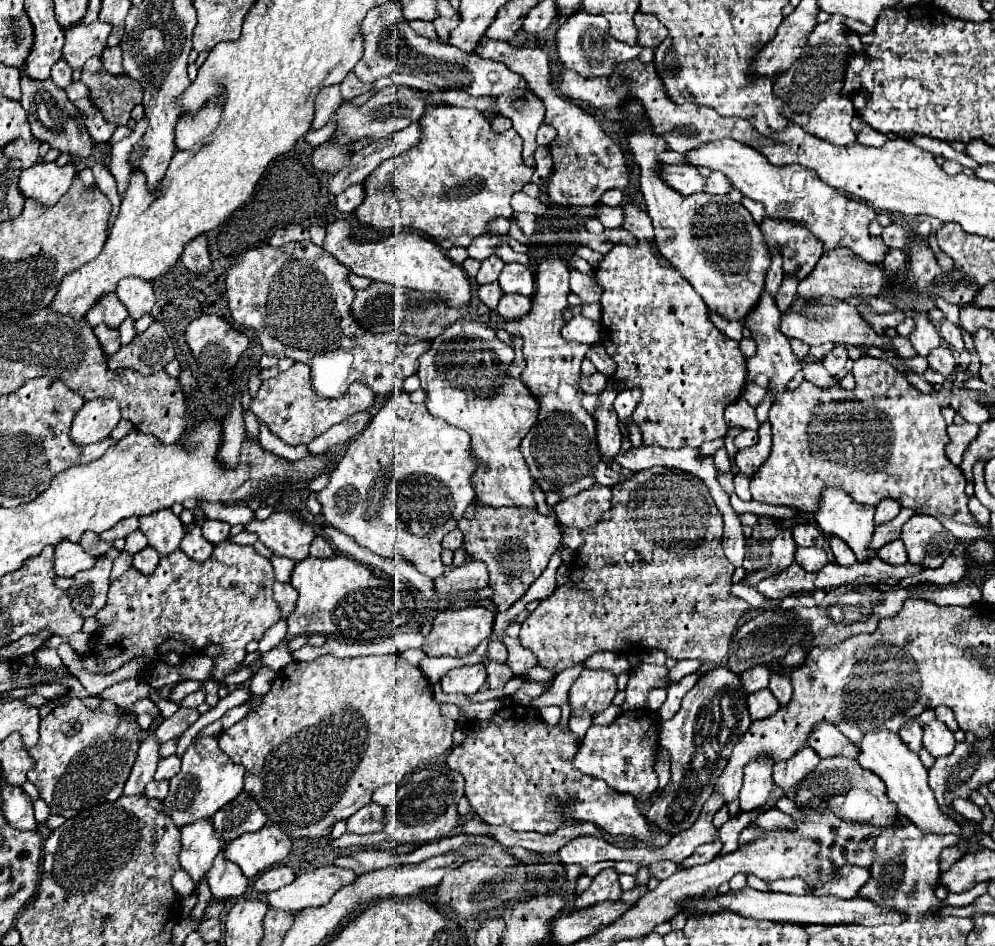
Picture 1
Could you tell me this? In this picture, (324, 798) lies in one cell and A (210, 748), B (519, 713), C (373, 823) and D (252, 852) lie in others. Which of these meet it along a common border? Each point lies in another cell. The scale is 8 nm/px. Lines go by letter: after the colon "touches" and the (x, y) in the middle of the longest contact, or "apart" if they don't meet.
A: touches (232, 761)
B: touches (449, 751)
C: touches (357, 810)
D: touches (281, 830)

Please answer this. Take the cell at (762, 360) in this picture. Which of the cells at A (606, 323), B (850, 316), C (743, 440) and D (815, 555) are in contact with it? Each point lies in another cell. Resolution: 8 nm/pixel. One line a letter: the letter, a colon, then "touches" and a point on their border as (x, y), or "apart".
A: touches (745, 371)
B: touches (780, 330)
C: apart
D: apart

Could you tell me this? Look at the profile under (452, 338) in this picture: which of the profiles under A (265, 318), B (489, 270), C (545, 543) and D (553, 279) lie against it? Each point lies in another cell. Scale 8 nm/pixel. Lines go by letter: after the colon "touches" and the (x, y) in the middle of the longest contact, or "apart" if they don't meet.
A: touches (422, 354)
B: apart
C: touches (504, 506)
D: touches (529, 429)

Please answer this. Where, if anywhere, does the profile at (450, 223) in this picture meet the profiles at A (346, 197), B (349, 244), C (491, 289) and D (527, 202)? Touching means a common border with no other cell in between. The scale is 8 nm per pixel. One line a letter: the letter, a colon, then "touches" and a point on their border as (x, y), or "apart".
A: touches (364, 197)
B: touches (420, 233)
C: apart
D: touches (510, 200)

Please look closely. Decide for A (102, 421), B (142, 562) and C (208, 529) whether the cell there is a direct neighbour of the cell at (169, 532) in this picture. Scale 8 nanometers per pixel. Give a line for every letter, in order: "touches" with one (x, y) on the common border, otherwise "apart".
A: apart
B: touches (155, 550)
C: apart

